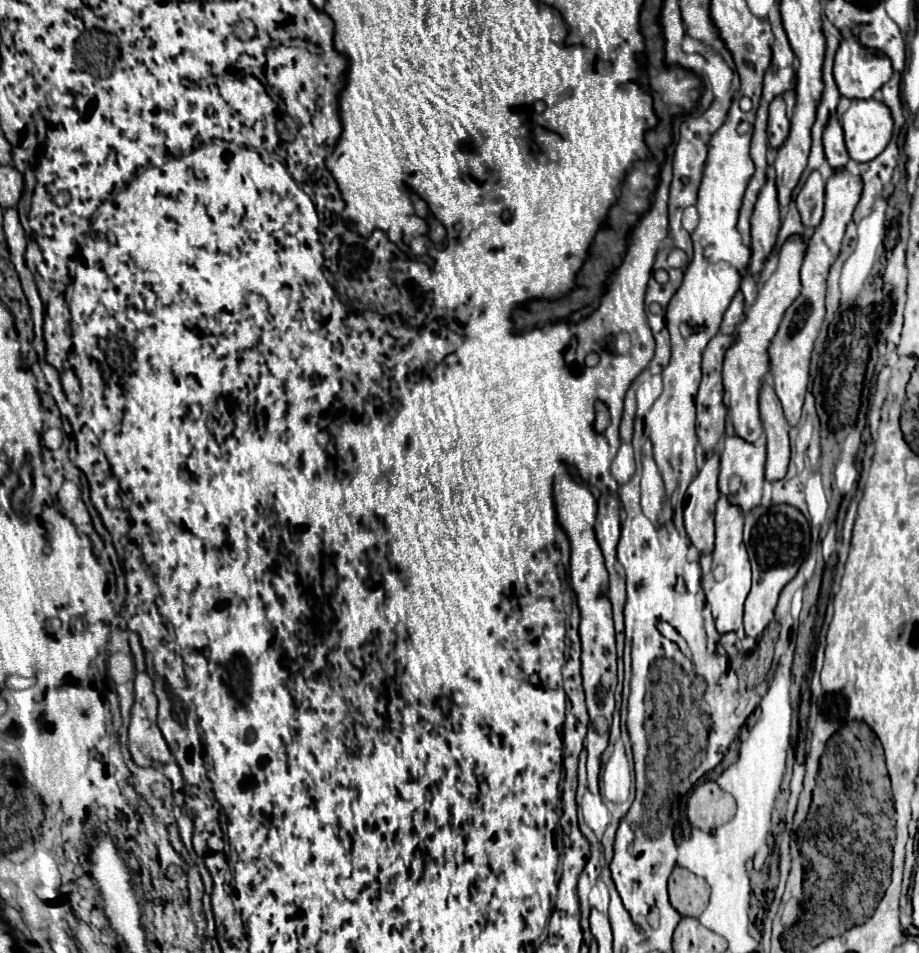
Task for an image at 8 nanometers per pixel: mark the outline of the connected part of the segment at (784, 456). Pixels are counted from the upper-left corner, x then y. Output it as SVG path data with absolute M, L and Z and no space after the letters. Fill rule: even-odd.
M770 381L762 383L760 389L760 419L768 439L768 459L766 459L766 479L776 481L786 475L790 461L788 431L790 425L782 413L780 399L774 393Z

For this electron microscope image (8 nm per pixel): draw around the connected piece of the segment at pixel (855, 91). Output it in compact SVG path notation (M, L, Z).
M842 39L834 59L834 81L842 97L872 99L890 77L892 63L888 57L860 47L858 39Z

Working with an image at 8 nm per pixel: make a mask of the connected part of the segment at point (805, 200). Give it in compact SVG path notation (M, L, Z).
M818 171L806 179L802 191L796 197L798 213L804 227L818 227L824 211L824 179Z

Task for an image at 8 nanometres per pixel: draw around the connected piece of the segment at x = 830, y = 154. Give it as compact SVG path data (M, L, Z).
M832 117L828 121L828 127L826 127L824 137L822 137L822 143L824 143L824 155L826 155L828 163L830 163L830 167L834 171L846 167L848 151L844 147L844 133L842 133L838 117Z

